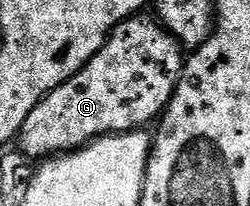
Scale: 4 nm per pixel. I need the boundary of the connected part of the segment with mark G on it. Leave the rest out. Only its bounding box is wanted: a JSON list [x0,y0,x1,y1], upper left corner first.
[19,18,185,160]

